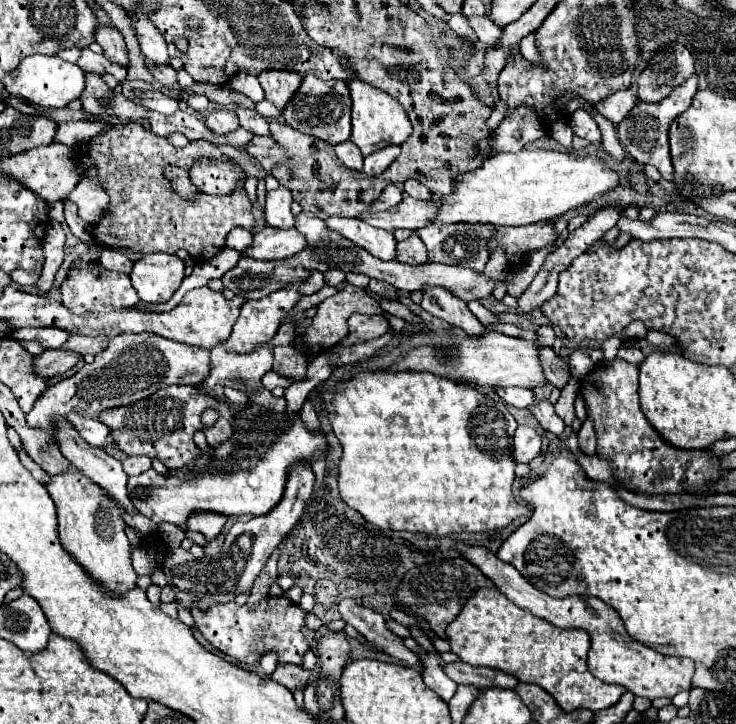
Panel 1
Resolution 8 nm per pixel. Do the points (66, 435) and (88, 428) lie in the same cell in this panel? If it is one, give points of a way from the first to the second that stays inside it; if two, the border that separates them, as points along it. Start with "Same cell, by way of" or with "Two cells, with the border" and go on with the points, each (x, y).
Two cells, with the border (67, 420), (75, 427), (79, 435), (87, 443), (91, 444), (91, 447), (103, 450)

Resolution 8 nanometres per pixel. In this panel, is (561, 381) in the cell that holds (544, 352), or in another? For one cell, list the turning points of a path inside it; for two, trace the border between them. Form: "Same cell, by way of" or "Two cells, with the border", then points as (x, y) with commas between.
Same cell, by way of (560, 378)

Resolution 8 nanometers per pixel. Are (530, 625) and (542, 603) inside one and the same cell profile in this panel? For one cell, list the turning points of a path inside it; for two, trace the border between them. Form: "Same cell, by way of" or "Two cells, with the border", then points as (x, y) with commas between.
Two cells, with the border (496, 588), (507, 599), (515, 603), (517, 607), (529, 610), (533, 615), (549, 621), (555, 627), (578, 627), (587, 631), (588, 634)

